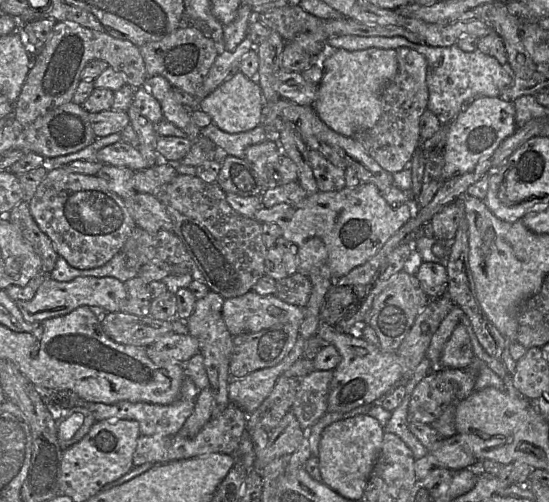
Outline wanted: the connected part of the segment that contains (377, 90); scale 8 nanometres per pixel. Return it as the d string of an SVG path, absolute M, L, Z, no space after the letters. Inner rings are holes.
M396 49L329 50L320 60L324 74L313 103L318 117L346 137L372 128L381 116L382 91L398 71Z

